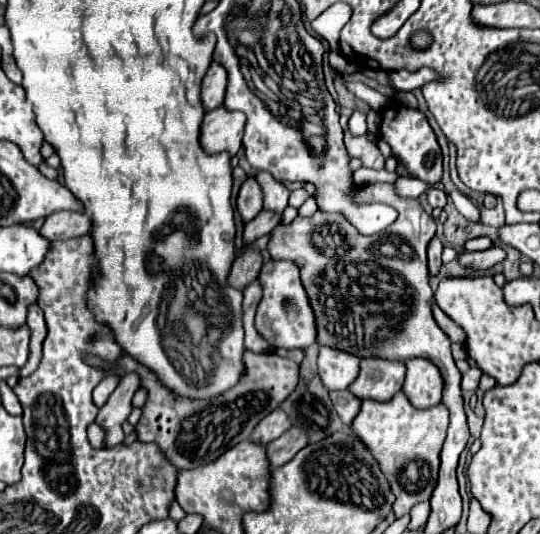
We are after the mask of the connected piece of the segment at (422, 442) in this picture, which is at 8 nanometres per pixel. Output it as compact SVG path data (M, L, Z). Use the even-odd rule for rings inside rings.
M403 392L387 402L363 400L361 412L353 420L353 430L377 458L395 494L395 516L409 514L417 502L431 498L439 472L439 452L443 448L449 426L449 410L443 404L419 410L411 406ZM415 464L415 466L413 466Z

